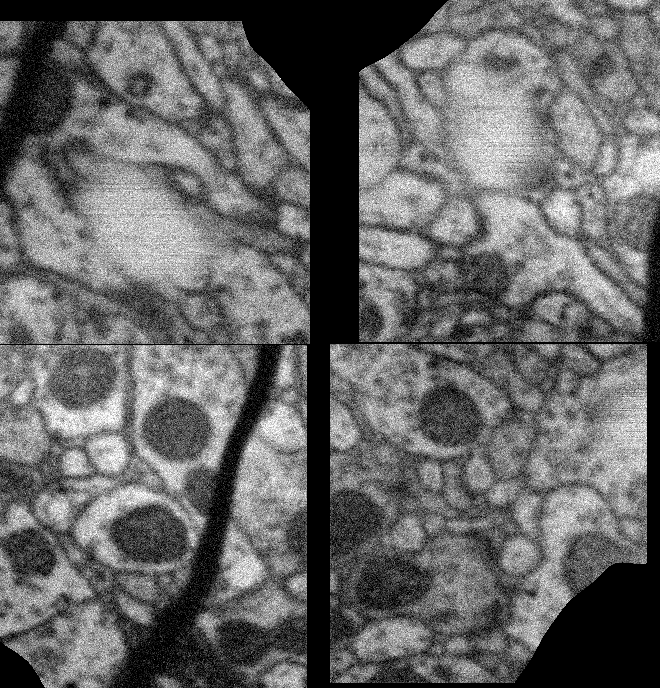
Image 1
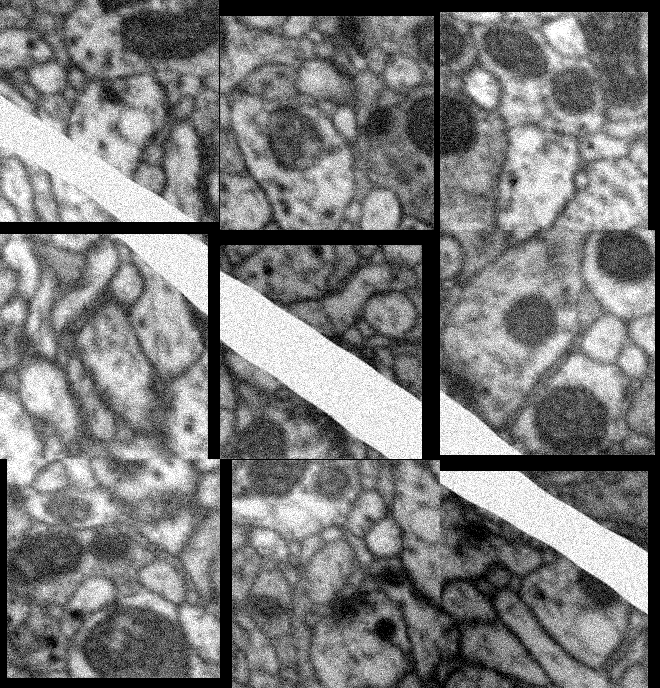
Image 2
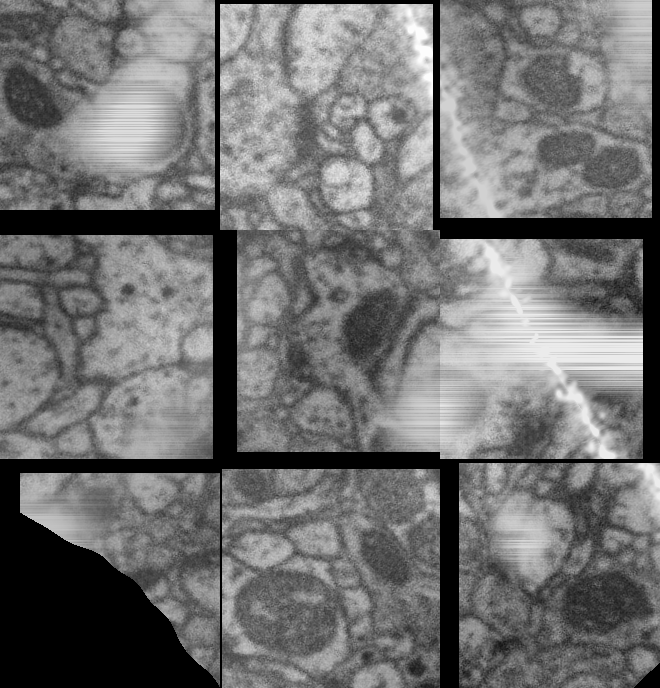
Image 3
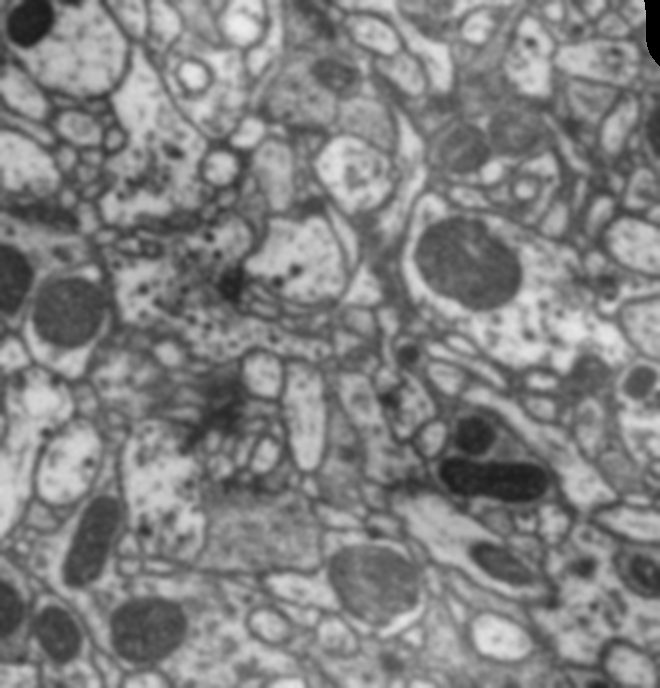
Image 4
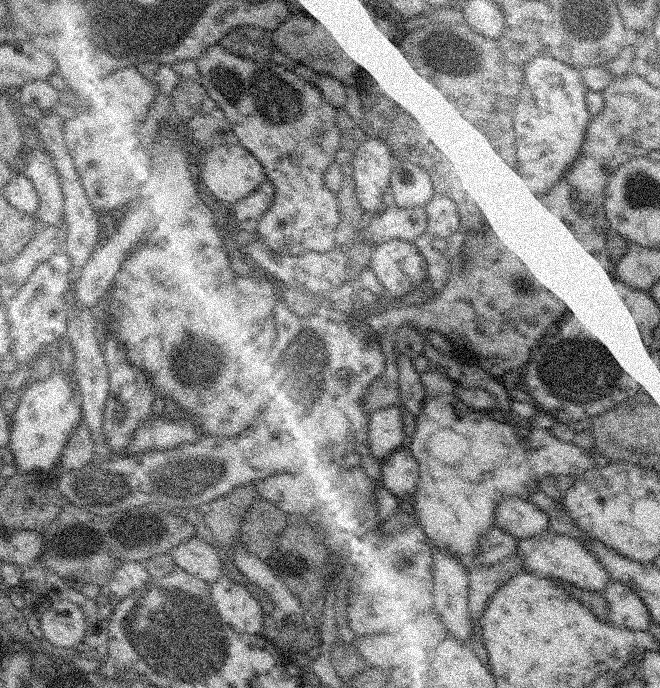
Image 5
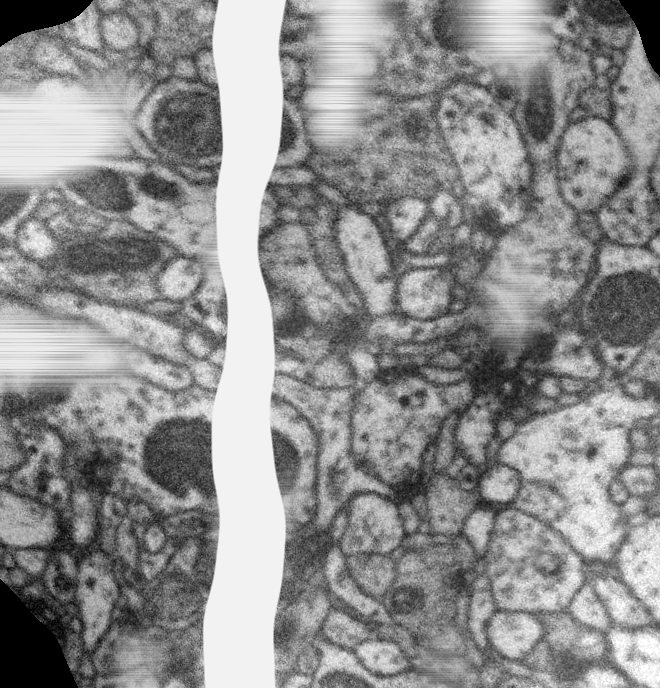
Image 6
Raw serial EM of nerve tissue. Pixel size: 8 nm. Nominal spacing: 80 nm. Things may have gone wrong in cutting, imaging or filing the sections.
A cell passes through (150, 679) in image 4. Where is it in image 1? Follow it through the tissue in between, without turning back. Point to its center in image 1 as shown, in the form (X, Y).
(287, 681)

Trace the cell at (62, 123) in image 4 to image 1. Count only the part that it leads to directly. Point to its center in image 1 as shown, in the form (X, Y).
(457, 223)

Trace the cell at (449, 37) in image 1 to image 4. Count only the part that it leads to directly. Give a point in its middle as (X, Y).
(241, 23)

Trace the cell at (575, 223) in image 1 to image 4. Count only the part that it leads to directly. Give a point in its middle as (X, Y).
(221, 168)

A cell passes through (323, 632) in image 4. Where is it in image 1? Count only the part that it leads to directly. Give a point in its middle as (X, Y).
(406, 534)

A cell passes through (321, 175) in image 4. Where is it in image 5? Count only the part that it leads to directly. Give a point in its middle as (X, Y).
(293, 494)

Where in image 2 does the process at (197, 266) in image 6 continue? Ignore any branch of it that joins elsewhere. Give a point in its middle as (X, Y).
(235, 207)

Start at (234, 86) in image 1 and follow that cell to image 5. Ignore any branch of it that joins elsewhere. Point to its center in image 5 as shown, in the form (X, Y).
(11, 277)

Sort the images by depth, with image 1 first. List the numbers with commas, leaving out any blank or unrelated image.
1, 2, 5, 3, 6, 4

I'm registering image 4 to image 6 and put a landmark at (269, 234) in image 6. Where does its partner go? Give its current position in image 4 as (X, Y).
(380, 474)

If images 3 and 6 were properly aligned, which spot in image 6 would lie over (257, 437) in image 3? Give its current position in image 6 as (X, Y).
(422, 573)

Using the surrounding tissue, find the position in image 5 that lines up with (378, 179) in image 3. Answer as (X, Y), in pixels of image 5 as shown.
(380, 242)

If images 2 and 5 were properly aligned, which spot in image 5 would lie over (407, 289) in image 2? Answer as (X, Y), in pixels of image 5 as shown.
(414, 235)

